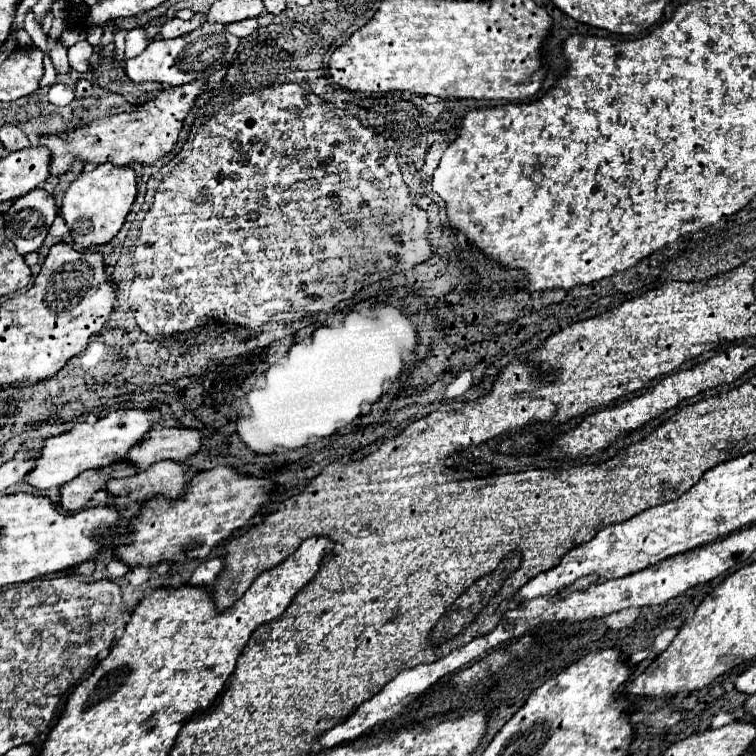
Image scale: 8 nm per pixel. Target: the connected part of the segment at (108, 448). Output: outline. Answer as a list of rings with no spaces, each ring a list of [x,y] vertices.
[[[157,409],[111,411],[105,419],[99,419],[93,425],[77,423],[73,427],[73,431],[45,439],[41,453],[37,455],[37,463],[31,469],[31,473],[25,477],[25,483],[39,489],[39,491],[45,491],[45,489],[51,489],[51,487],[61,487],[63,483],[75,479],[79,473],[83,473],[87,469],[101,469],[101,467],[107,467],[107,465],[119,461],[121,457],[127,455],[127,451],[133,445],[139,443],[139,439],[153,425],[159,423],[159,415],[161,413]]]

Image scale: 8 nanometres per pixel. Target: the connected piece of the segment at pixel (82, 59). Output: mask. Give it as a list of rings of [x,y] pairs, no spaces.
[[[79,41],[69,49],[69,63],[75,71],[87,73],[89,71],[89,57],[93,53],[93,47],[87,41]]]

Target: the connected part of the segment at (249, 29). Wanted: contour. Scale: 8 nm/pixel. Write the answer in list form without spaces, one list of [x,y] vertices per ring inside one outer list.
[[[247,19],[247,21],[241,21],[241,23],[231,23],[227,25],[227,33],[233,33],[237,37],[249,37],[251,33],[255,33],[259,27],[257,19]]]

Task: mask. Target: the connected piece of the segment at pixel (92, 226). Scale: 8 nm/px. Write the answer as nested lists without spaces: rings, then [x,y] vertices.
[[[111,163],[99,165],[93,171],[83,171],[69,185],[61,215],[71,231],[73,241],[87,249],[91,245],[109,243],[125,223],[125,217],[131,213],[131,205],[137,197],[137,175],[131,167],[115,167]]]

